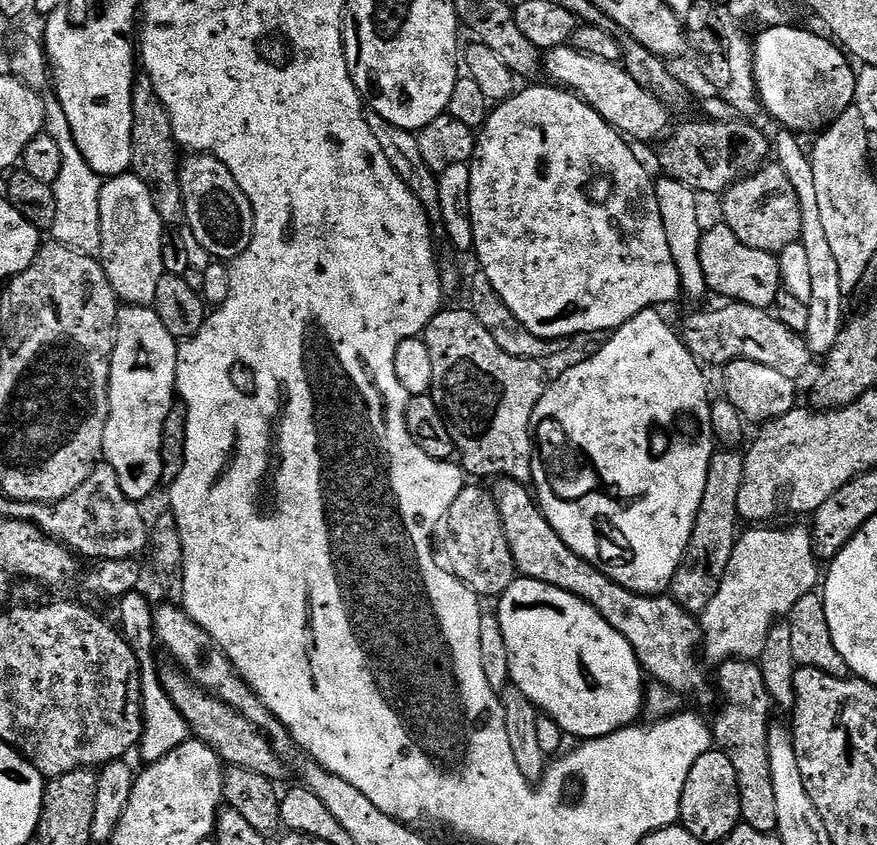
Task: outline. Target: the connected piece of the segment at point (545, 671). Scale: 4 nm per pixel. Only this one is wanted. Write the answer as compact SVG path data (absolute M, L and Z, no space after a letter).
M544 586L536 596L536 604L524 612L523 647L534 658L541 689L548 691L577 720L576 735L592 742L600 742L603 736L615 737L628 730L623 728L633 727L637 723L636 712L640 712L640 672L636 672L634 649L627 635L620 633L603 614L589 600L551 586Z

